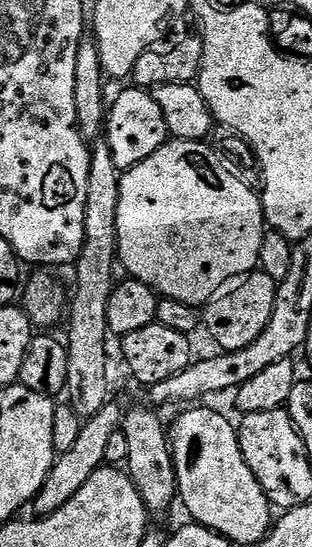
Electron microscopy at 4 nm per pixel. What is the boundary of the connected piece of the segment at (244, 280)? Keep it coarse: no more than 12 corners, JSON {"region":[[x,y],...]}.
{"region":[[259,269],[208,300],[202,327],[221,352],[270,325],[277,280]]}

